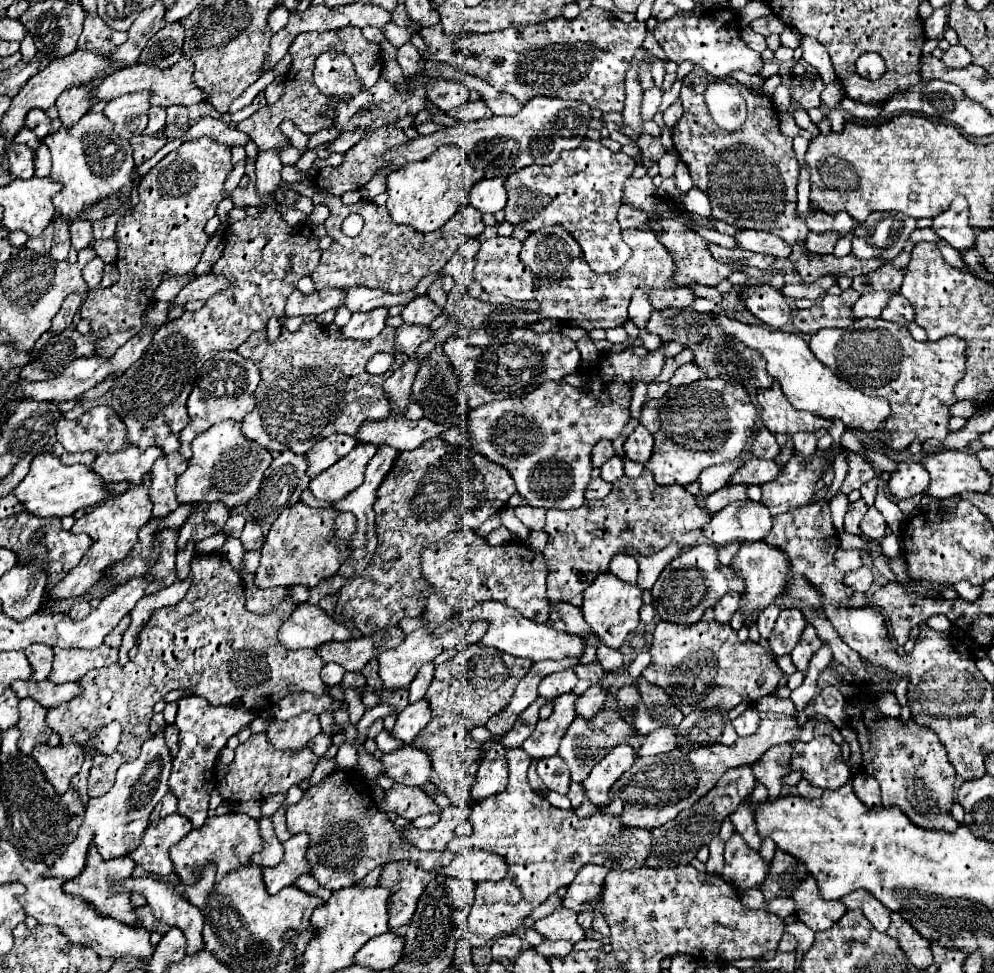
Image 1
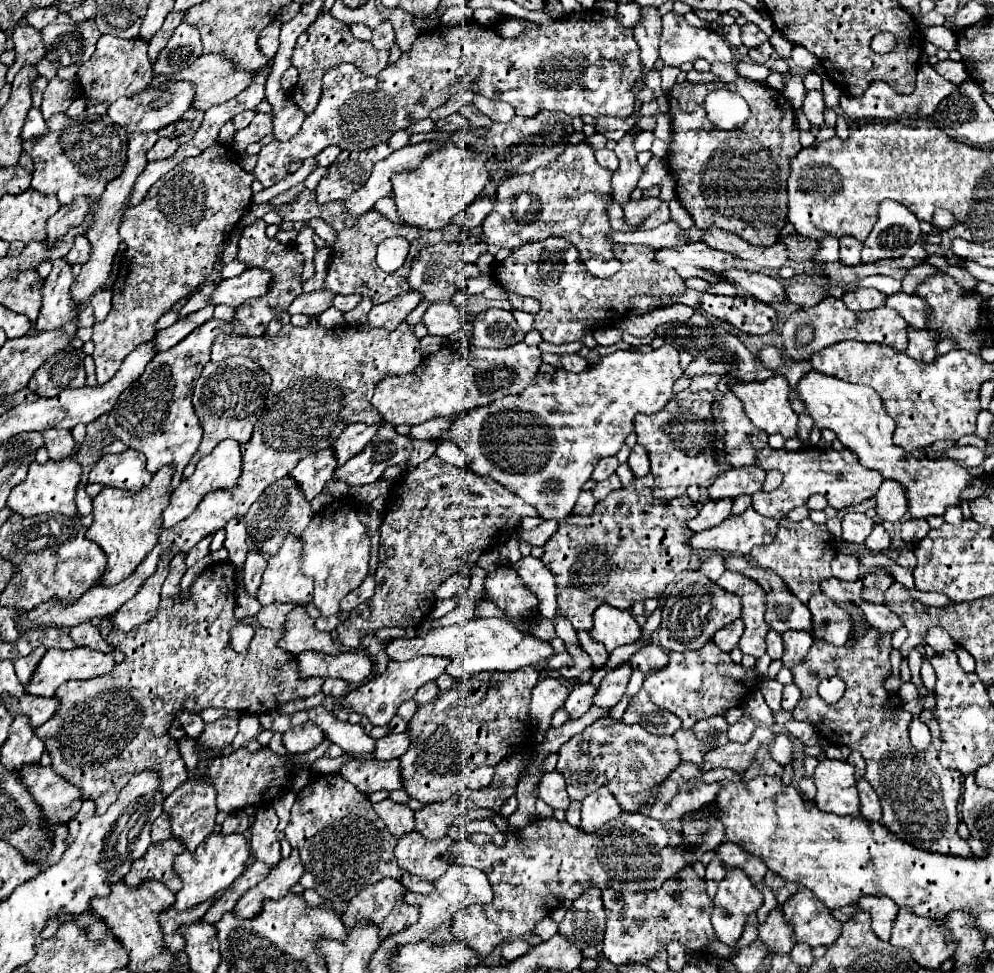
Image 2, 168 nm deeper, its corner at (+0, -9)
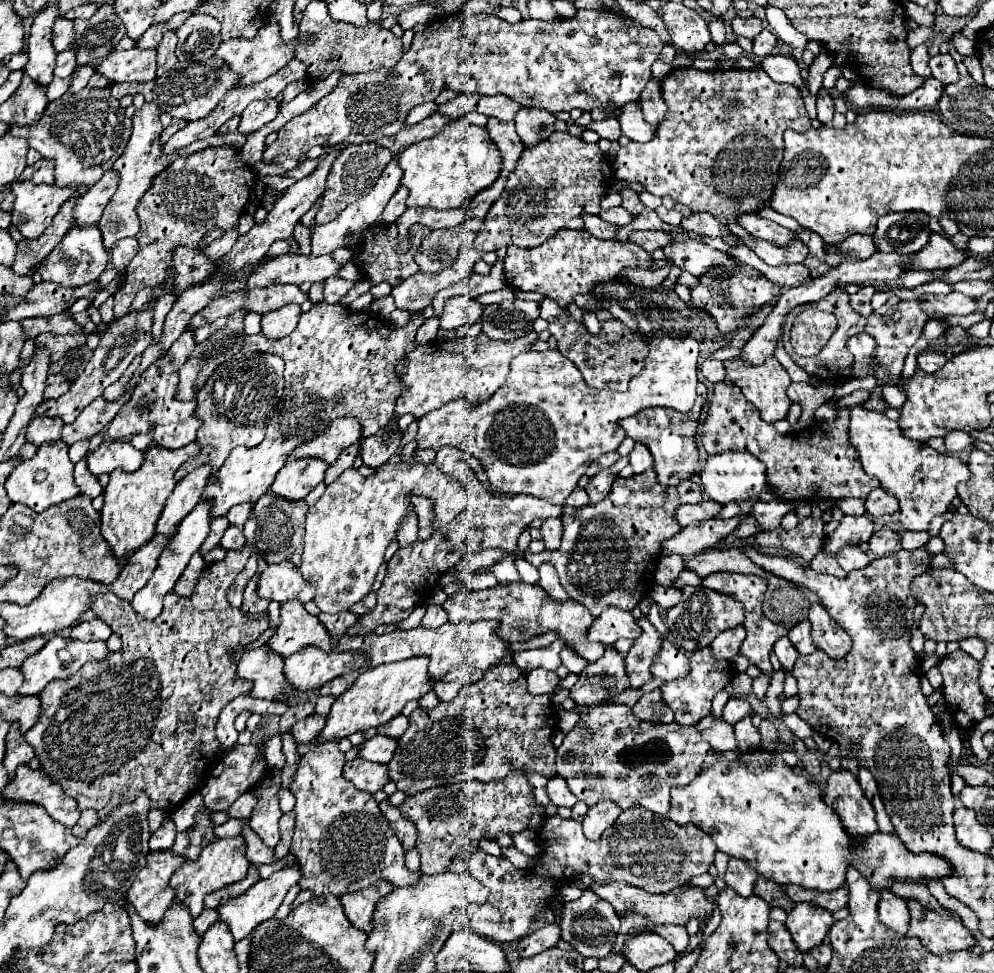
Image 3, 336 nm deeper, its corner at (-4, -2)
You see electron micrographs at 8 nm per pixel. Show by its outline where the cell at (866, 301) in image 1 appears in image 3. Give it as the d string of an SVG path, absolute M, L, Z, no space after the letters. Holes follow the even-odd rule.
M951 292L947 296L933 296L929 294L929 300L921 302L923 310L933 316L935 312L943 314L943 316L951 316L951 314L971 314L977 310L975 306L975 298L971 296L965 296L965 294L959 294L959 292Z

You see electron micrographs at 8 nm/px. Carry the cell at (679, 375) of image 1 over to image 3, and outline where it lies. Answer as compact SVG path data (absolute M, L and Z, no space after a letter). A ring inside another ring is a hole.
M705 360L705 362L701 364L701 374L703 374L703 378L705 378L707 382L713 382L713 384L723 382L723 380L725 380L723 362L719 362L719 360Z

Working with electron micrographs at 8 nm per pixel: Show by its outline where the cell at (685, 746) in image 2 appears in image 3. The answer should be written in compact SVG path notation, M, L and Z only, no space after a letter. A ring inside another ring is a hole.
M707 716L697 722L697 730L701 730L701 736L709 740L713 750L727 752L727 750L737 750L737 740L733 734L733 726L729 726L723 718Z

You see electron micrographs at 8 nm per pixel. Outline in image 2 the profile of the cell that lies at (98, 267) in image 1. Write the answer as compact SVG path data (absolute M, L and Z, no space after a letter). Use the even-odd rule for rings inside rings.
M99 289L91 297L91 307L95 309L95 319L103 321L111 309L111 291L109 289Z

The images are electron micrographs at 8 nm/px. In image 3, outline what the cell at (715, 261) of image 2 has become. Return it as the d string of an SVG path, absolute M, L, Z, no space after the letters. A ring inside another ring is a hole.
M657 230L657 232L631 232L629 240L639 244L647 252L653 252L653 250L665 246L667 242L671 242L669 236L665 232L661 232L661 230Z

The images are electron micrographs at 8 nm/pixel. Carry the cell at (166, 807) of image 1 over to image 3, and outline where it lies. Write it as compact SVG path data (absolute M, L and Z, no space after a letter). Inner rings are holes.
M165 820L163 824L161 824L161 828L157 830L157 832L153 832L151 834L151 840L149 840L149 848L153 850L153 852L161 852L161 850L169 850L171 846L173 846L173 842L175 842L175 824L173 824L173 820Z

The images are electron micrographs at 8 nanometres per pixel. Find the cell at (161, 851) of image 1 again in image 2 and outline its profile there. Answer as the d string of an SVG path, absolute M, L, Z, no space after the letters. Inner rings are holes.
M171 837L161 843L151 843L141 859L135 859L131 871L125 875L127 885L139 885L145 879L157 879L173 893L181 887L179 875L173 871L173 859L185 851L185 845Z

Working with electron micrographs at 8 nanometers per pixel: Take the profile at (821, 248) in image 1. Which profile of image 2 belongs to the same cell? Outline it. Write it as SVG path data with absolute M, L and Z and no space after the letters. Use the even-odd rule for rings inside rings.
M791 237L791 239L783 239L783 243L787 245L789 249L789 259L793 261L805 261L805 259L811 259L819 253L821 245L819 241L813 241L813 239L805 239L805 237Z

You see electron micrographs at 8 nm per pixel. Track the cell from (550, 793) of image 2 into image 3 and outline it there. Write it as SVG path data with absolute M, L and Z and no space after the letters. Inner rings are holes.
M551 778L549 784L547 784L547 794L551 798L551 802L555 806L565 806L565 808L573 808L577 798L573 798L571 790L565 786L565 780L563 778Z

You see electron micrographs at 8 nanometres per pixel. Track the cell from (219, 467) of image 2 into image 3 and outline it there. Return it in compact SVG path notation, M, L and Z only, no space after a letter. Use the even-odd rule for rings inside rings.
M201 466L195 472L187 474L181 482L177 482L173 494L167 498L167 504L157 520L157 528L155 528L157 534L165 534L169 538L177 534L177 526L181 524L181 520L199 502L207 478L209 478L209 466Z

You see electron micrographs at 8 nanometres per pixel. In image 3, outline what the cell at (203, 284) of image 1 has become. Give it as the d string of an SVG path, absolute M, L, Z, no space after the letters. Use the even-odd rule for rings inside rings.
M283 254L273 260L263 262L255 274L251 274L247 288L255 286L265 288L271 284L297 284L303 282L321 282L329 276L337 276L341 272L341 264L335 262L331 254L325 256L299 256L299 254Z

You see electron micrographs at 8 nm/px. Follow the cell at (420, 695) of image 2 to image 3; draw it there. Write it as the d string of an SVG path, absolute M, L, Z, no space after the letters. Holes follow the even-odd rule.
M455 680L455 682L439 682L433 690L437 692L437 696L441 698L441 702L451 702L457 694L459 694L459 690L465 686L465 682L463 680Z

